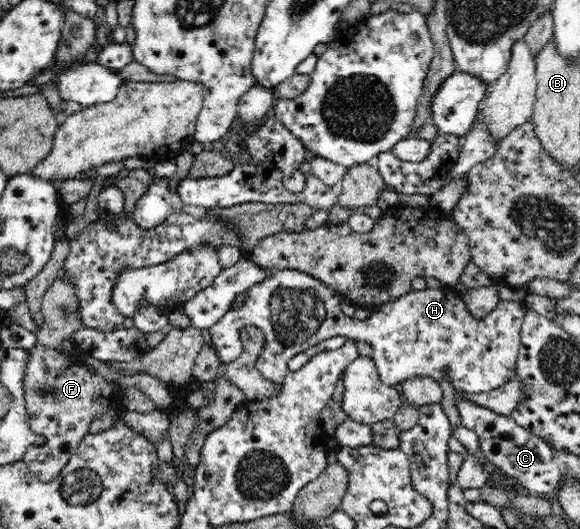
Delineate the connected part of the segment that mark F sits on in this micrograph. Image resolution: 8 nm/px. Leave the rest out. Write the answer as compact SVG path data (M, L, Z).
M35 344L33 348L27 350L27 353L29 353L29 362L23 374L23 397L25 397L25 409L27 409L27 422L31 431L37 435L38 441L28 447L22 460L39 481L51 483L67 466L82 438L90 433L90 424L103 411L113 392L119 388L107 382L103 375L89 371L78 361L77 355L67 356L57 348L47 348L40 344Z

